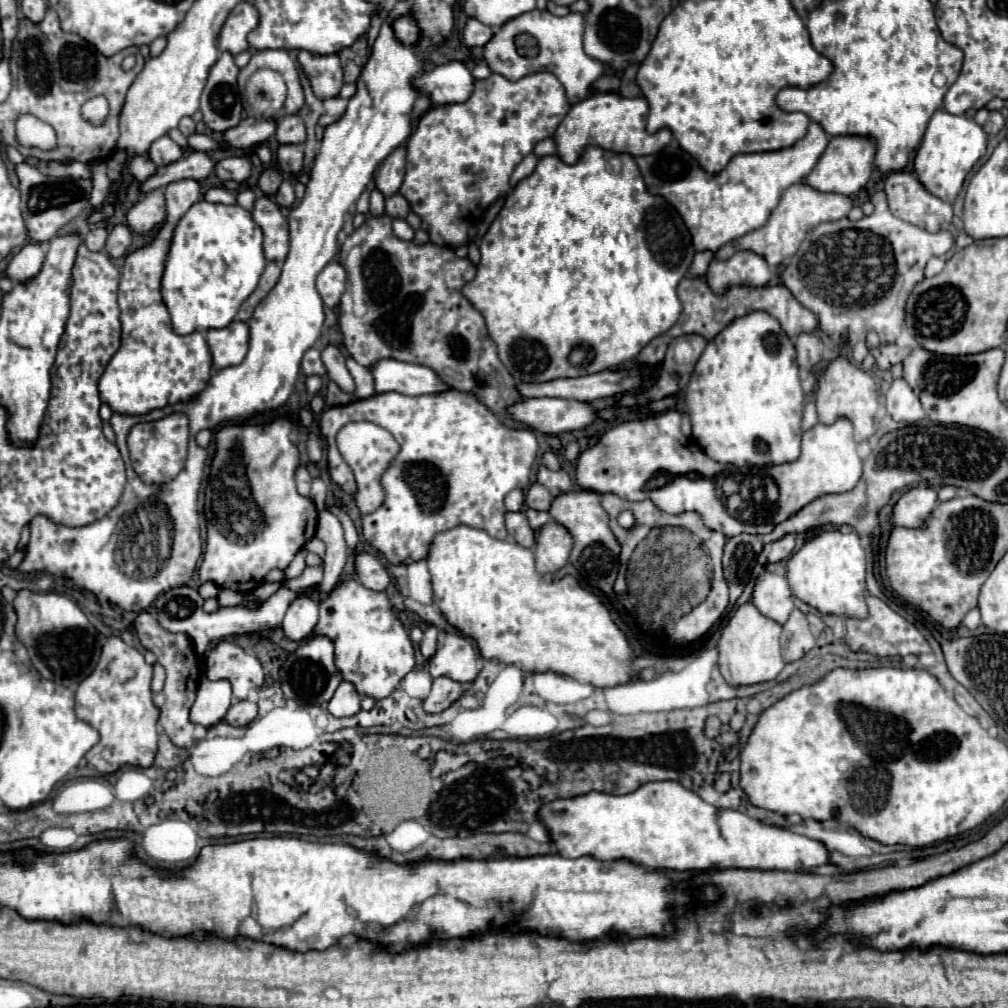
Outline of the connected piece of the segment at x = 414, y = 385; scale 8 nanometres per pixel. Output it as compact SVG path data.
M379 360L371 366L377 392L399 392L419 396L427 392L441 392L449 386L443 384L427 366L403 364L399 360Z

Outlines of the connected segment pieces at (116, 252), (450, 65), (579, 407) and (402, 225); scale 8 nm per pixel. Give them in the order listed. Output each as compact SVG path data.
M115 226L107 238L105 254L109 258L121 258L125 256L129 244L131 244L131 230L127 226Z
M447 62L431 72L425 72L413 86L427 94L433 104L457 104L473 92L473 76L461 62Z
M525 398L523 404L515 408L515 416L543 434L583 430L601 420L599 410L589 402L567 398Z
M393 220L393 232L401 240L413 240L413 236L415 236L415 230L405 220Z

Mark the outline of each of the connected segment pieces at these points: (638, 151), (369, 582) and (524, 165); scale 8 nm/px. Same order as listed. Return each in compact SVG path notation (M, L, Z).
M595 92L591 98L581 100L579 104L573 104L571 110L565 114L563 122L557 126L553 140L557 148L557 156L565 164L575 164L583 150L593 144L601 146L611 152L625 152L631 156L645 156L655 154L661 148L669 144L673 138L669 130L659 130L657 134L647 134L645 122L647 122L647 100L645 98L623 98L619 94L605 94Z
M357 554L355 570L357 570L357 580L373 592L383 592L391 584L385 566L373 554Z
M533 153L527 155L521 163L518 164L519 166L516 166L513 174L511 175L510 187L513 189L520 180L530 175L535 169L537 162L538 158Z

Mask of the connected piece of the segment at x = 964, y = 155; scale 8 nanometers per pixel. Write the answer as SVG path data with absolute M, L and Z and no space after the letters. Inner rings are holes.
M937 110L929 120L927 132L917 150L915 174L929 192L935 192L935 196L953 204L963 188L965 176L975 166L975 162L985 154L985 150L987 150L987 134L983 132L983 128L979 128L975 120L949 114L947 110Z

